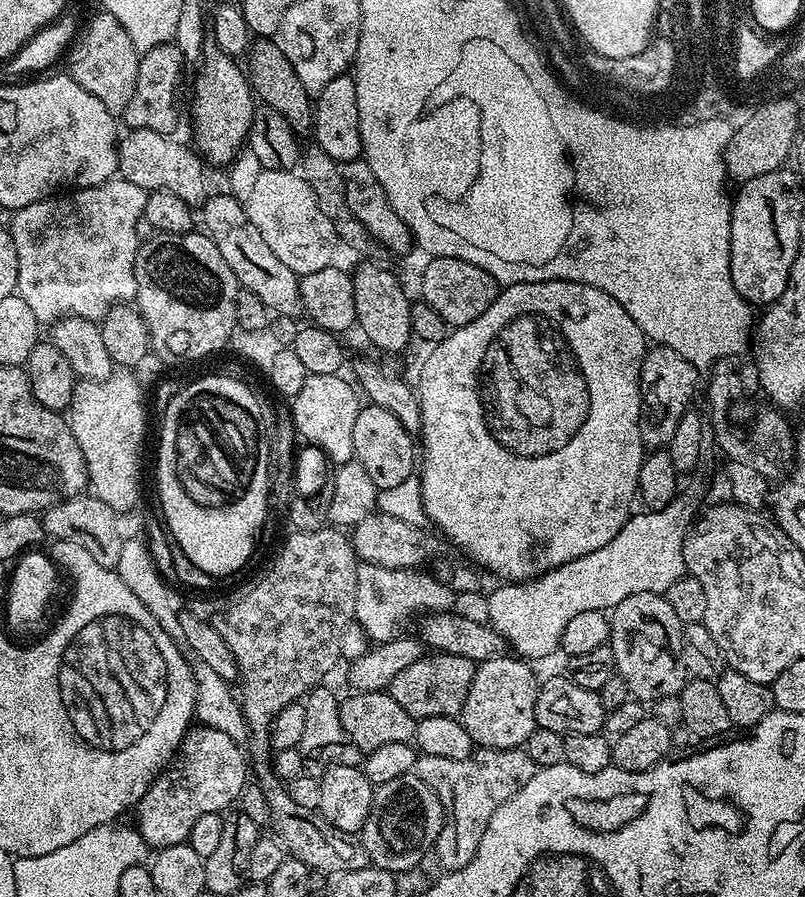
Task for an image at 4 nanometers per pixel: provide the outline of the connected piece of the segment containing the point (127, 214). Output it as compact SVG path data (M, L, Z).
M113 178L93 188L79 189L73 196L76 216L60 216L56 198L45 198L11 213L10 231L18 258L16 292L34 310L37 322L55 322L64 316L99 322L116 304L136 298L136 249L142 243L141 237L136 237L136 227L141 227L148 192L133 182Z

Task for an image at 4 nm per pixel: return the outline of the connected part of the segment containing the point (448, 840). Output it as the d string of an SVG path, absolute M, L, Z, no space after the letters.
M477 747L470 758L434 758L417 755L414 775L422 778L430 790L442 802L444 825L434 845L436 861L444 872L462 870L466 862L474 858L494 810L502 806L537 772L534 758L526 754L523 747L518 748L482 748Z

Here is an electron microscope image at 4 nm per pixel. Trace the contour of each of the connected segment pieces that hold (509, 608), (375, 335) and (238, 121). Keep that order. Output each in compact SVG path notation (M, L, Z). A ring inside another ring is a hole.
M705 433L698 450L699 471L666 507L633 513L605 546L544 572L535 580L498 585L500 587L487 595L487 623L511 649L513 646L519 657L535 660L559 649L562 631L575 615L587 610L611 611L618 602L636 593L667 593L670 586L687 573L684 542L698 509L705 503L708 486L707 474L700 471L715 471L720 464L716 456L715 435Z
M364 262L357 272L351 273L354 286L354 310L356 324L364 331L364 336L376 348L384 352L400 352L414 337L410 326L412 304L400 285L400 280L388 268L379 268L376 262Z
M208 42L195 69L196 85L192 88L192 132L196 135L195 151L209 165L228 166L245 147L248 131L258 104L245 69L227 56L218 45Z

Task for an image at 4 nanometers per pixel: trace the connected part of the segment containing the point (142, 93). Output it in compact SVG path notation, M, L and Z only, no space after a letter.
M175 42L154 46L143 53L138 66L138 82L134 82L134 98L123 110L122 119L129 129L154 130L172 136L180 124L180 79L184 76L186 61Z

